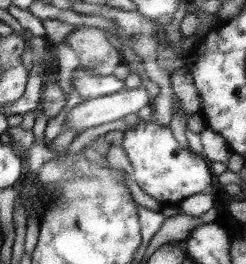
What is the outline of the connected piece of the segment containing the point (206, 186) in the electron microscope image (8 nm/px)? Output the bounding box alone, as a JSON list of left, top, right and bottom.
[122,121,215,204]

